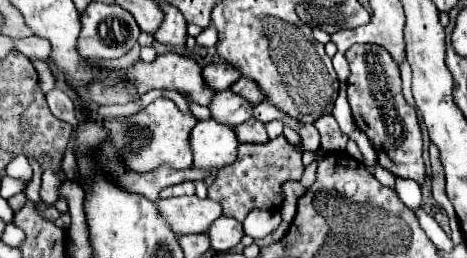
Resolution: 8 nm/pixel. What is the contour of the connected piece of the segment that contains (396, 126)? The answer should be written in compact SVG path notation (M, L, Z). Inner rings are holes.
M354 44L344 56L350 64L348 102L356 126L370 138L372 146L376 148L380 166L398 178L410 178L418 184L424 184L426 172L422 160L422 132L416 110L402 96L398 64L392 60L386 48L376 44Z

